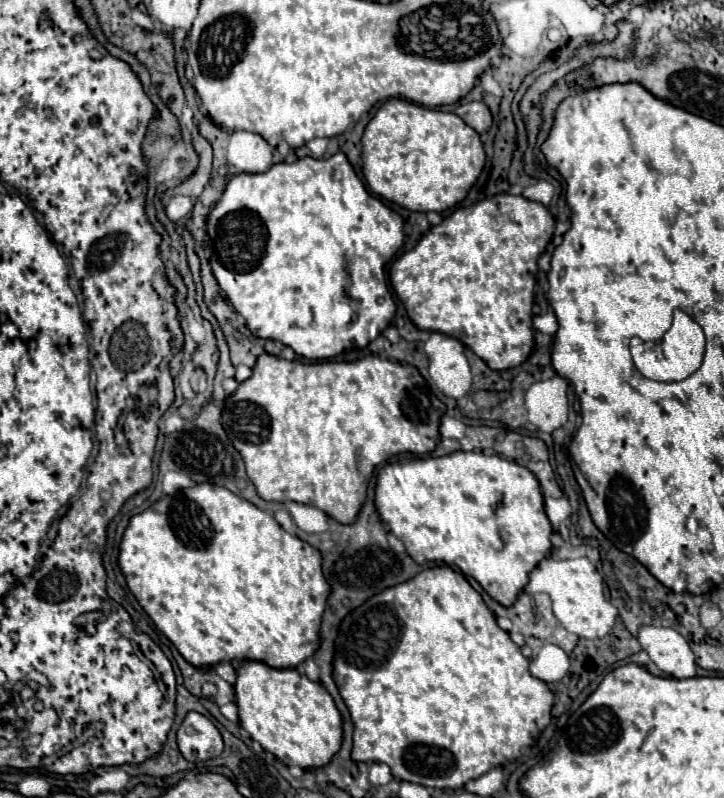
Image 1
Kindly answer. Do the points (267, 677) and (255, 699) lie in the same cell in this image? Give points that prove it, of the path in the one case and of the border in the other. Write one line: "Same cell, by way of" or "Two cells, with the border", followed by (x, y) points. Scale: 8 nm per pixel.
Same cell, by way of (256, 683)

